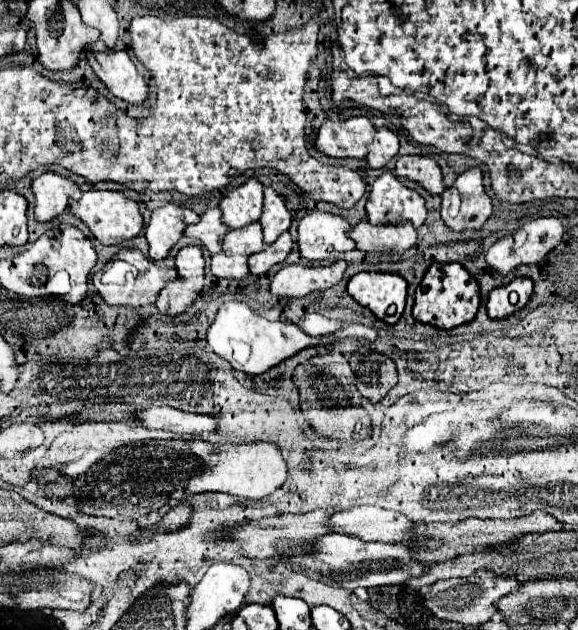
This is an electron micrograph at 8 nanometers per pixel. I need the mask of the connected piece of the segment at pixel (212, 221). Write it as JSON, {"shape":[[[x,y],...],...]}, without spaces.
{"shape":[[[215,207],[215,209],[207,209],[201,215],[201,221],[197,225],[189,225],[185,229],[185,235],[199,239],[207,247],[207,251],[215,255],[221,251],[223,237],[227,231],[229,231],[229,227],[225,227],[225,223],[221,219],[221,209]]]}

